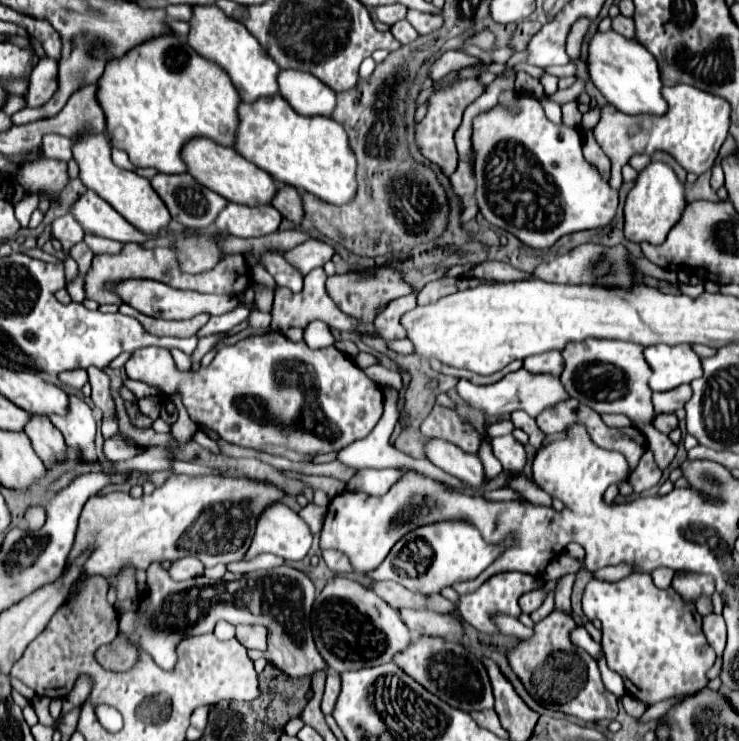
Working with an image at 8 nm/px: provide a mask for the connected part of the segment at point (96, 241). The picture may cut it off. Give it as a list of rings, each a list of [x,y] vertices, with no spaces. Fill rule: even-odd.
[[[86,234],[84,236],[84,242],[90,246],[90,250],[94,254],[114,254],[114,252],[120,252],[120,248],[122,248],[120,242],[112,242],[112,240],[106,240],[106,238],[98,238],[94,234]]]

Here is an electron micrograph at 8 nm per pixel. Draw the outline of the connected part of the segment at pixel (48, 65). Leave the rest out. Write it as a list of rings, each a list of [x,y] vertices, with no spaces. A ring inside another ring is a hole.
[[[42,58],[32,72],[28,94],[36,94],[36,100],[50,100],[50,96],[54,96],[54,88],[58,88],[56,70],[58,66],[52,58]]]

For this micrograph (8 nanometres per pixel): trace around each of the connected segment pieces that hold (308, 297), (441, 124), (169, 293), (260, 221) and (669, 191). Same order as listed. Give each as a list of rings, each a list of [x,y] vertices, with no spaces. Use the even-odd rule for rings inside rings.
[[[314,268],[314,272],[310,272],[306,278],[304,278],[304,290],[300,294],[292,294],[292,292],[285,287],[279,287],[274,293],[274,301],[272,305],[272,321],[271,330],[275,332],[286,332],[288,328],[292,326],[298,326],[298,328],[306,328],[310,322],[314,320],[320,320],[324,324],[328,324],[330,328],[336,328],[340,330],[342,337],[353,341],[360,351],[369,352],[369,347],[366,346],[361,337],[354,332],[354,328],[358,326],[358,322],[352,318],[352,316],[346,316],[344,312],[338,310],[338,306],[330,300],[330,296],[326,294],[326,272],[324,268]],[[280,324],[280,326],[278,326]]]
[[[472,78],[472,80],[462,80],[462,82],[458,82],[458,84],[454,84],[446,90],[434,92],[428,98],[428,112],[426,112],[424,120],[416,124],[418,150],[422,152],[422,156],[426,160],[438,164],[446,176],[450,176],[458,166],[458,152],[456,152],[456,146],[454,146],[454,132],[458,130],[458,126],[462,122],[462,114],[464,114],[466,106],[472,104],[484,90],[486,90],[486,86],[478,78]]]
[[[124,280],[124,282],[114,284],[114,292],[138,312],[146,316],[162,318],[162,320],[188,320],[198,314],[222,316],[242,306],[242,302],[236,296],[214,296],[214,294],[200,294],[200,292],[190,292],[190,290],[176,290],[154,280]]]
[[[228,202],[214,222],[218,232],[226,232],[238,238],[260,238],[272,234],[280,226],[280,212],[270,204],[260,204],[260,208],[250,208],[242,204]]]
[[[652,162],[638,174],[634,188],[626,196],[624,236],[636,244],[642,244],[642,242],[662,244],[662,240],[666,240],[670,228],[678,222],[684,206],[686,206],[684,186],[676,178],[674,170],[662,162]]]

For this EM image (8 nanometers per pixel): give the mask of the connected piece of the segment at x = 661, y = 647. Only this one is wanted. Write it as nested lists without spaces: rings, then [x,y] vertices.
[[[632,572],[618,582],[594,578],[584,590],[582,608],[588,618],[602,622],[602,650],[608,668],[622,676],[628,694],[646,704],[656,704],[678,694],[694,694],[708,684],[706,672],[714,666],[716,654],[702,634],[702,616],[696,612],[694,602],[684,600],[672,586],[664,590],[656,588],[652,576],[646,572]]]

